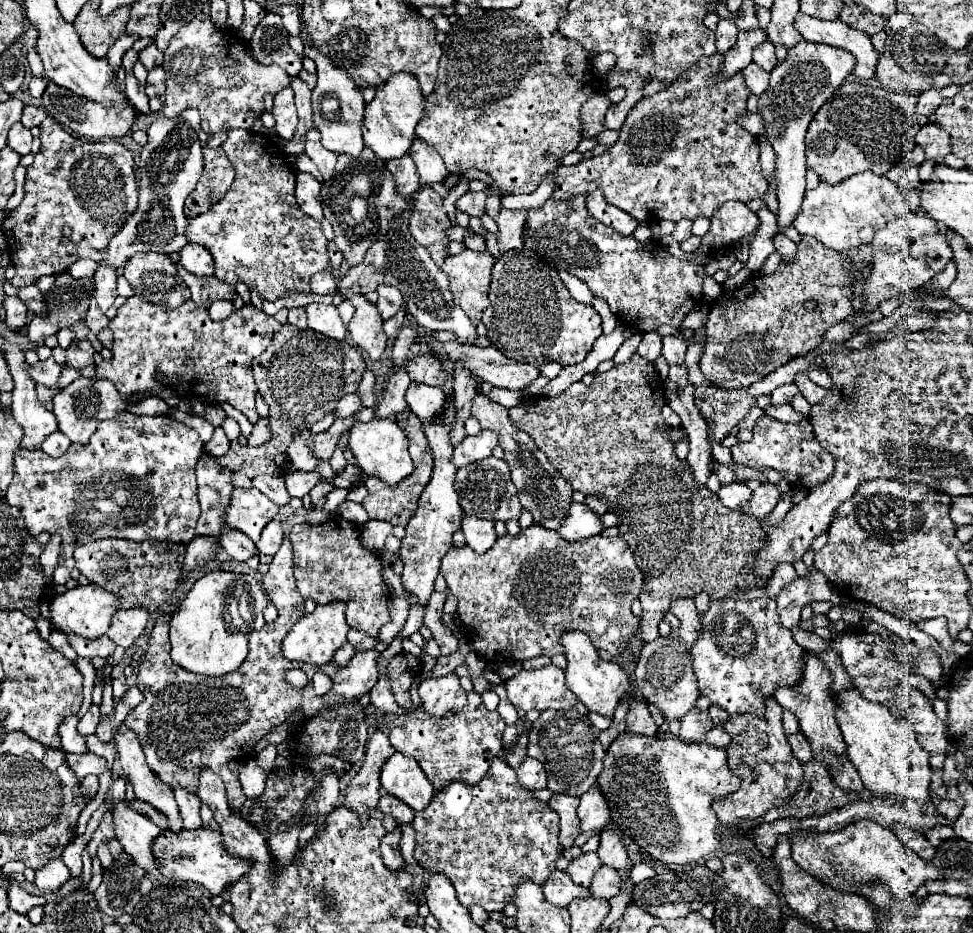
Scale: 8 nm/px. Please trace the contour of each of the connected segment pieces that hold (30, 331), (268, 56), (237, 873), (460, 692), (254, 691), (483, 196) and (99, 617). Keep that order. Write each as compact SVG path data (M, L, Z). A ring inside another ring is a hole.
M63 272L55 278L53 288L45 292L43 300L47 314L33 314L25 326L25 336L31 344L39 344L45 336L57 334L61 328L73 326L81 320L89 308L89 296L93 292L93 280L89 278L71 278L69 272Z
M267 12L267 16L257 24L249 40L255 60L259 64L277 64L289 76L299 74L299 58L293 54L291 46L283 40L283 24L279 14Z
M199 828L199 830L163 830L159 838L153 840L151 852L155 856L155 862L159 866L159 872L169 882L185 880L185 882L197 882L205 886L213 896L221 894L229 884L239 880L251 866L251 862L241 858L231 858L223 846L221 846L221 834L217 830Z
M455 672L439 678L427 678L419 686L419 696L423 708L431 716L445 716L447 712L461 710L467 702L467 694L459 684L459 676Z
M283 538L283 544L279 548L279 552L273 556L273 562L269 566L269 572L263 576L263 590L269 596L269 600L277 606L279 616L275 622L265 624L259 632L253 632L249 638L249 654L245 658L245 662L231 674L225 676L201 676L201 674L191 674L189 670L181 670L181 666L175 666L175 662L169 656L169 614L161 614L153 626L153 632L149 636L149 648L143 654L139 668L137 668L137 688L143 692L145 700L133 708L129 712L129 716L125 718L125 724L137 734L147 764L149 768L155 772L157 778L161 778L169 788L181 786L185 790L189 790L191 794L197 794L197 786L199 786L199 776L205 768L213 770L217 776L221 776L225 788L227 788L227 798L229 798L229 808L231 810L239 810L243 806L243 802L247 800L239 778L233 776L229 762L247 762L251 758L255 758L255 746L257 742L267 736L271 730L275 730L279 724L287 722L295 712L303 712L303 718L313 718L317 716L323 708L337 708L337 706L347 706L355 700L359 700L363 694L367 694L375 682L377 682L377 666L375 660L379 656L379 652L375 650L367 650L367 652L357 652L347 666L337 666L335 662L329 662L327 666L311 666L311 664L303 664L303 662L291 662L283 656L281 652L281 640L285 638L285 634L291 630L291 626L305 614L305 606L303 606L303 598L295 586L295 578L293 578L293 560L291 560L291 544L287 538ZM287 668L301 668L307 676L309 676L309 684L303 690L295 690L291 688L285 680L283 680L283 670ZM315 672L323 672L333 680L333 690L327 692L325 696L317 696L313 692L313 684L311 684L311 676Z
M487 188L487 190L483 190L483 192L467 192L467 194L463 194L459 200L457 200L457 208L459 210L463 210L465 214L469 214L469 216L483 216L485 214L485 210L487 210L487 196L497 196L497 198L503 198L503 196L507 196L507 192L501 192L501 190L495 190L495 188Z
M87 584L87 586L75 586L67 590L65 594L59 594L51 602L51 620L59 632L75 632L85 638L97 638L101 634L107 634L109 624L113 616L119 610L119 596L105 590L99 584Z

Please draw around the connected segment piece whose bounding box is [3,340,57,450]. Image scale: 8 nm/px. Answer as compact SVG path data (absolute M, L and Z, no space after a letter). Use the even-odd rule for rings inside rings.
M5 340L3 342L3 352L5 352L5 360L9 364L9 370L11 370L11 376L13 376L13 382L15 382L15 388L13 388L13 404L11 404L11 412L17 420L17 424L23 428L23 440L21 440L21 448L25 450L37 450L41 446L41 442L57 430L57 420L55 420L55 414L53 412L47 412L43 408L43 404L39 404L37 396L35 396L35 380L29 376L29 364L25 360L25 352L13 344L11 340Z

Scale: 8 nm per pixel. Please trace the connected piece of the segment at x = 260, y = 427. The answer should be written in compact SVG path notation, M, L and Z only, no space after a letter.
M259 418L257 424L253 426L247 444L249 446L259 446L272 438L272 433L269 429L269 419Z

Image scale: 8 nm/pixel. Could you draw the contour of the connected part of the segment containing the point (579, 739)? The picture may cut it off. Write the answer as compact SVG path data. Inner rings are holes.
M545 710L541 712L539 720L533 722L527 756L539 760L545 766L547 788L553 794L569 794L579 798L585 790L595 784L599 772L603 770L601 760L605 758L605 754L607 752L599 742L599 730L589 722L585 714L579 714L577 710Z

